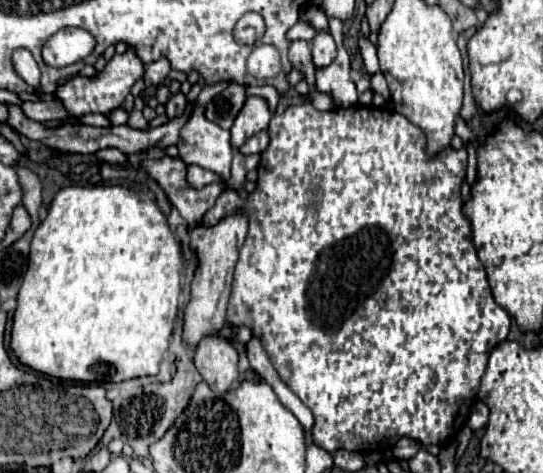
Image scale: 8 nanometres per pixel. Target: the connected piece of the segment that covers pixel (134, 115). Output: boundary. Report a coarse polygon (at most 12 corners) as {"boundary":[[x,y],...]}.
{"boundary":[[137,98],[129,114],[131,128],[145,130],[149,122],[143,118],[143,100]]}

